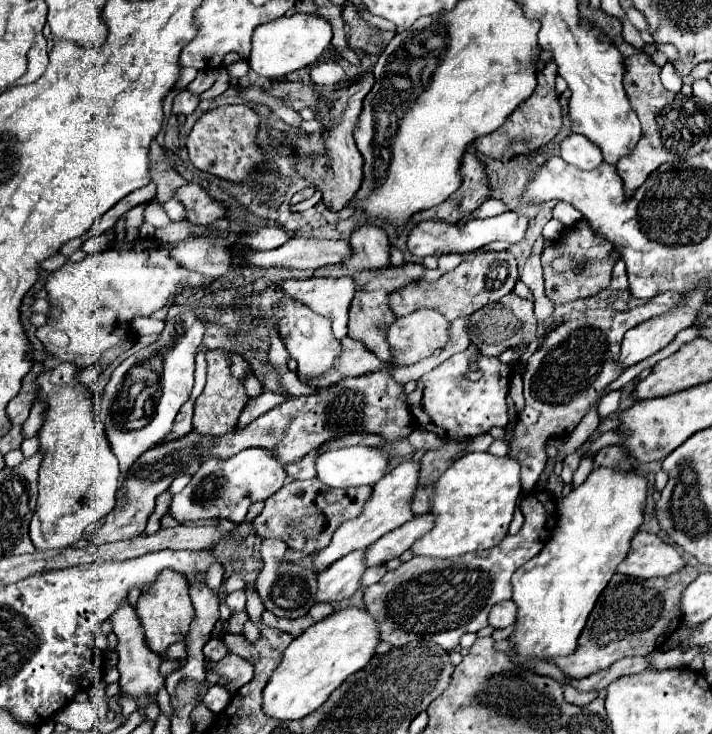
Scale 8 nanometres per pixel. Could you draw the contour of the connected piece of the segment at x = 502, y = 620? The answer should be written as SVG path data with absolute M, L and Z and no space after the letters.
M502 601L498 605L492 607L490 615L488 615L488 623L494 629L502 629L502 627L510 627L516 619L516 605L512 601Z

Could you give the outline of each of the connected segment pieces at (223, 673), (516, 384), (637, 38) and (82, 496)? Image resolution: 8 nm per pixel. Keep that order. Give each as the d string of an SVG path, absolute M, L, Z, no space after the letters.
M228 653L220 661L206 661L206 671L216 671L220 675L218 683L234 691L238 691L242 685L246 685L254 677L252 663L234 653Z
M514 373L512 375L512 381L510 381L510 397L516 405L516 409L520 411L524 407L524 397L522 397L522 377L520 373Z
M623 25L622 36L628 44L637 49L642 49L645 45L640 32L633 25Z
M62 363L60 367L56 367L54 371L48 371L44 369L38 377L38 387L40 387L40 397L46 397L48 399L48 411L46 411L46 417L44 417L44 423L40 427L40 449L44 451L44 459L42 459L42 465L40 465L40 481L38 481L38 505L36 505L36 513L32 517L32 523L30 523L30 541L34 543L34 547L38 551L42 549L66 549L70 547L72 543L80 541L84 537L84 529L92 523L98 523L102 521L116 505L116 491L118 491L118 477L120 477L120 471L118 471L118 459L116 455L110 451L110 445L108 445L108 439L104 435L104 431L98 427L96 423L96 415L94 415L94 401L90 401L90 389L80 385L76 381L76 369L72 363Z

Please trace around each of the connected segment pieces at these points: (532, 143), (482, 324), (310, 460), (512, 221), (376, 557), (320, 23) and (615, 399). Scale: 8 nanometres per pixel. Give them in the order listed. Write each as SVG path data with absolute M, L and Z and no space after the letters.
M546 61L544 69L538 71L538 85L534 89L534 95L530 95L530 99L520 103L516 107L516 111L510 113L510 117L504 121L502 127L498 127L496 131L492 131L492 133L488 133L484 137L478 137L472 143L476 147L476 151L486 155L486 157L492 157L492 159L508 161L508 159L512 159L516 155L532 153L538 147L552 141L554 135L562 127L562 109L560 109L558 95L556 95L556 89L554 89L554 79L556 79L556 63Z
M512 291L510 295L504 295L500 301L474 311L468 317L466 329L468 329L468 335L470 335L470 343L476 345L482 355L500 355L502 349L516 347L522 341L528 341L528 343L534 341L534 337L536 337L536 317L534 317L532 303L518 297Z
M312 451L312 453L306 455L302 461L286 465L286 475L292 477L292 479L312 479L312 477L316 477L314 461L316 461L318 453L320 453L320 451Z
M496 215L488 219L470 219L464 229L458 229L456 225L450 223L440 223L440 221L422 221L418 223L408 237L408 251L416 257L426 257L434 255L436 251L442 253L468 253L468 251L478 251L480 247L492 243L492 241L508 241L508 243L518 243L524 239L528 229L528 219L520 215Z
M426 513L420 517L414 517L412 521L404 523L402 527L390 531L386 537L382 537L382 539L374 541L370 547L366 547L366 555L364 555L366 567L382 565L390 559L400 557L418 537L422 537L432 527L434 527L434 515Z
M294 13L292 17L280 17L276 21L264 23L254 31L252 37L252 53L248 63L258 75L268 79L284 77L292 71L308 67L320 59L320 55L330 47L332 41L332 25L318 15L302 15Z
M621 391L610 392L603 396L598 404L598 413L601 419L606 418L608 415L615 413L618 409L621 397Z

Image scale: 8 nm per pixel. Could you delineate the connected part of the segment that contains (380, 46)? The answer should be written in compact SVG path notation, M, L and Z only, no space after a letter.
M346 3L342 7L342 17L344 17L346 23L352 25L352 37L350 37L348 45L356 47L356 49L362 49L368 55L380 55L386 49L386 45L390 43L392 35L394 35L394 33L380 31L380 29L372 27L370 23L366 23L358 15L358 9L352 7L350 3Z

